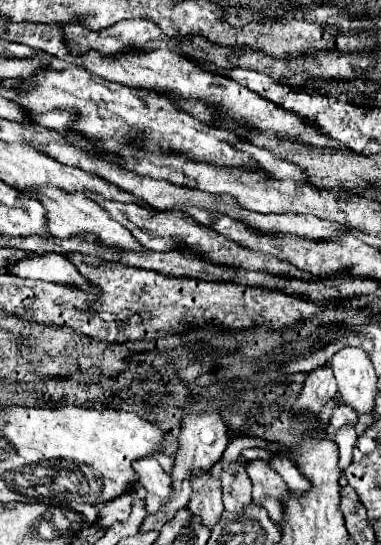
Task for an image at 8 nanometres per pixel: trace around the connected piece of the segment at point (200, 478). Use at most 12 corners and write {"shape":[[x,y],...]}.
{"shape":[[196,471],[188,503],[208,529],[224,513],[220,479]]}

